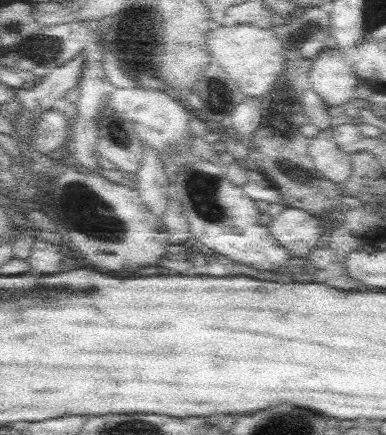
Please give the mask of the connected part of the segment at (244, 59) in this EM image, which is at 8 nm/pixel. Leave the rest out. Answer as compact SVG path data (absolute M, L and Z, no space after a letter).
M235 25L235 27L219 27L211 31L207 47L211 61L219 61L227 76L235 77L237 87L246 97L262 97L274 89L283 73L287 58L284 43L277 39L271 29L261 29L258 25Z

